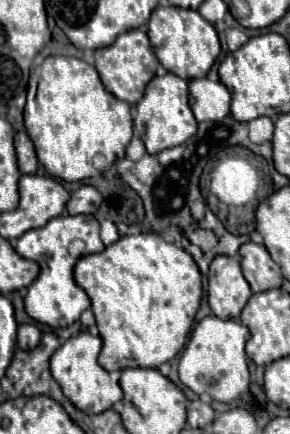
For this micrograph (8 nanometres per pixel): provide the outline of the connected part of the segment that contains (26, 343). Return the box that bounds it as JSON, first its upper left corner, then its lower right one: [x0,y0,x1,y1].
[17,325,41,349]

